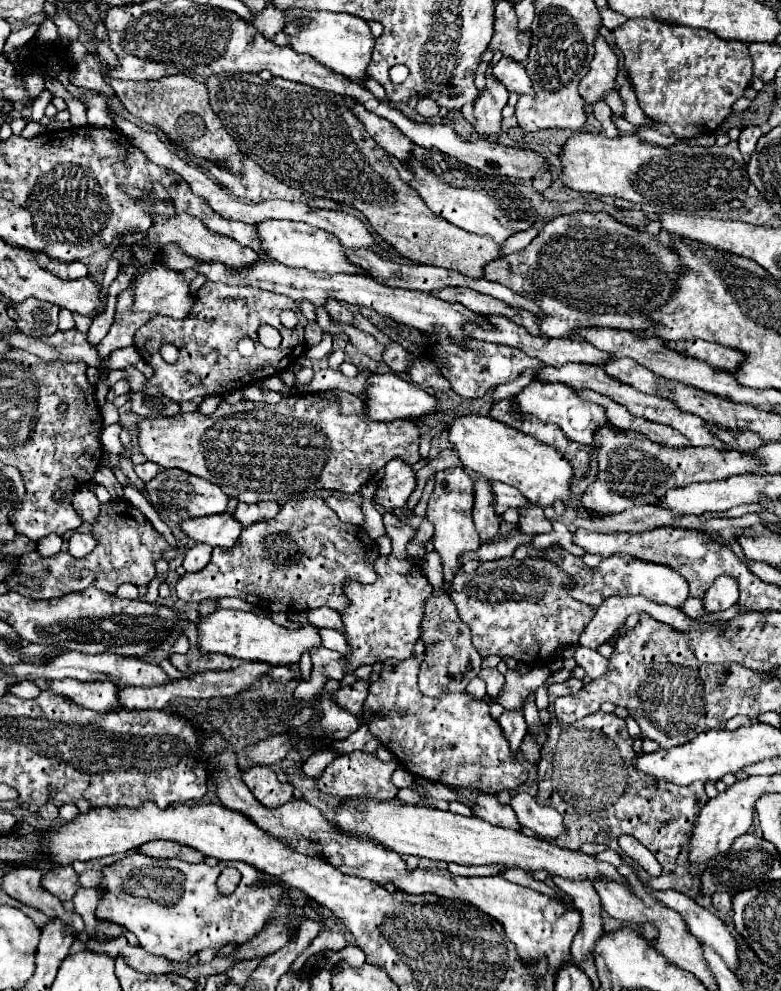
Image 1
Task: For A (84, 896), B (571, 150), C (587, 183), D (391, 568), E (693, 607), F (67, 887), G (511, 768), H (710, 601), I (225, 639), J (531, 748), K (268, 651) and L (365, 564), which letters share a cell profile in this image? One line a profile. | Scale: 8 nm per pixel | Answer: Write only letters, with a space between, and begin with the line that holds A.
A
B C
D
E
F
G
H
I K
J
L

